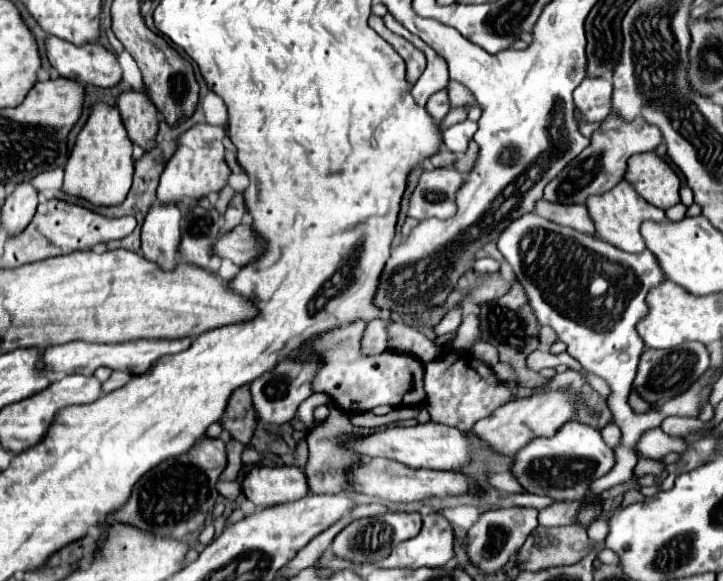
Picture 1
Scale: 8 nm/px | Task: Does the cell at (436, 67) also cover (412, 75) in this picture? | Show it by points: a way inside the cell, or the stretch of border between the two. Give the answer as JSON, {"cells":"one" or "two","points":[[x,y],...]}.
{"cells":"two","points":[[383,18],[387,29],[390,29],[395,35],[400,35],[425,54],[426,69],[421,77],[419,77],[417,83],[412,86]]}

